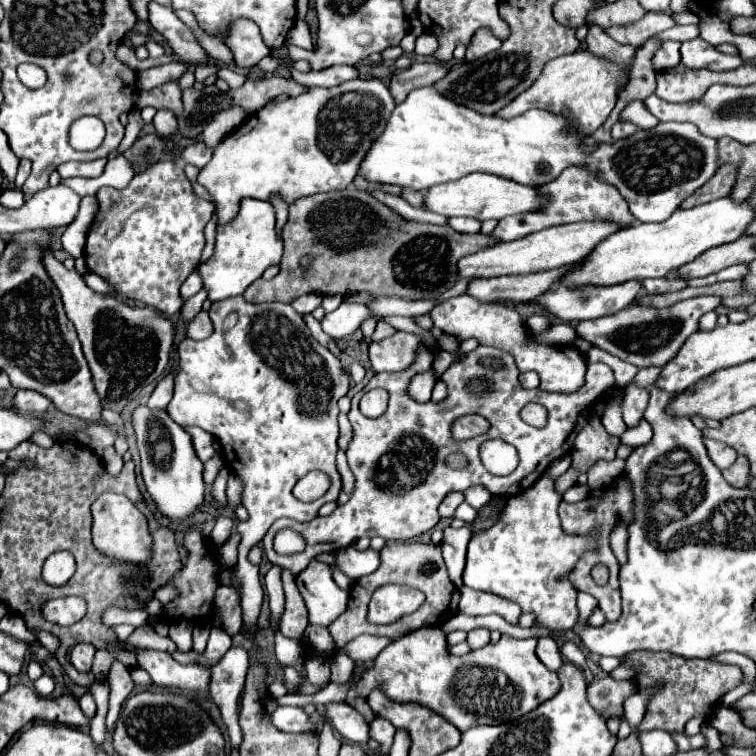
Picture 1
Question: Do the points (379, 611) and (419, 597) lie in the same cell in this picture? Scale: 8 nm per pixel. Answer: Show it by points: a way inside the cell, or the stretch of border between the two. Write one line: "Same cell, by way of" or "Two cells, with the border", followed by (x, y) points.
Same cell, by way of (383, 613)

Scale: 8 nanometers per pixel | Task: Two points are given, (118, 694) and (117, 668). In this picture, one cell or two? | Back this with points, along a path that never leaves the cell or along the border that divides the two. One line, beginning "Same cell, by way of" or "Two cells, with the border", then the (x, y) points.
Same cell, by way of (118, 681)

